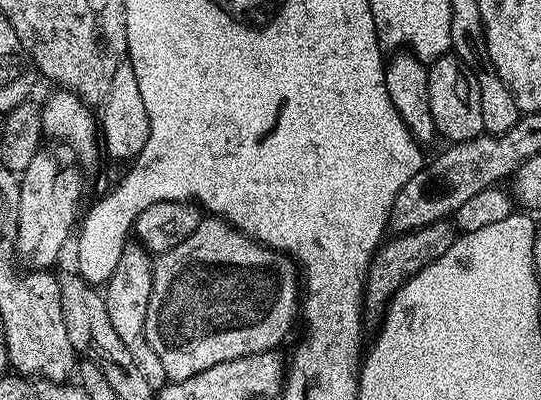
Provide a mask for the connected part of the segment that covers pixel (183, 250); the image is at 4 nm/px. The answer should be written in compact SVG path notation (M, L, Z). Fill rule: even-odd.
M216 215L206 216L199 227L183 243L179 243L168 253L158 256L153 269L153 298L149 304L149 346L159 355L159 363L163 363L163 371L169 381L191 379L191 375L199 375L199 371L207 371L207 367L215 367L215 363L227 363L231 359L239 359L256 353L268 353L278 348L277 344L293 329L293 320L299 317L299 302L303 293L299 288L299 269L288 256L282 255L275 249L269 249L258 241L251 240L246 233L234 229L228 221L221 220Z

